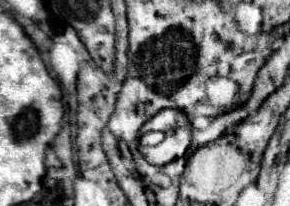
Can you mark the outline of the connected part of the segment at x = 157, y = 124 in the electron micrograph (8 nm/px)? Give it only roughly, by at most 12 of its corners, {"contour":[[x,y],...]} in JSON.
{"contour":[[178,108],[160,110],[140,134],[166,134],[158,146],[140,146],[144,158],[164,166],[190,146],[190,122]]}

